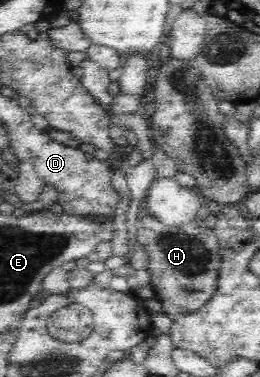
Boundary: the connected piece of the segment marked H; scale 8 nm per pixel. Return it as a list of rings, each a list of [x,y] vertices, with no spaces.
[[[142,216],[136,221],[137,242],[148,253],[146,270],[151,276],[155,298],[164,309],[163,314],[176,320],[197,312],[212,298],[218,284],[219,255],[218,237],[204,219],[194,219],[180,226],[168,226],[157,218]]]

